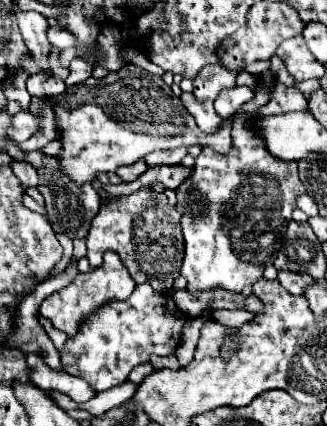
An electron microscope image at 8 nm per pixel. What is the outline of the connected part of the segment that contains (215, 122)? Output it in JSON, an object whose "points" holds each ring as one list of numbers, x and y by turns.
{"points":[[182,93,180,95,182,99,182,105,188,109,188,113,196,119,198,127,204,131,204,133,212,133,214,129,220,127,222,119,216,115,214,107,212,107,212,101,204,101,204,103,198,103,194,93]]}

